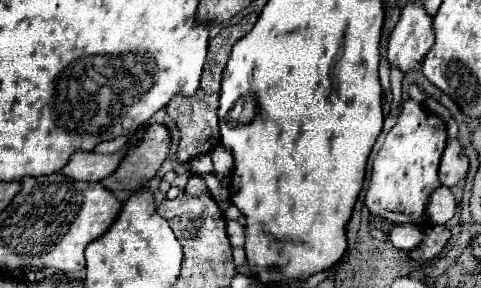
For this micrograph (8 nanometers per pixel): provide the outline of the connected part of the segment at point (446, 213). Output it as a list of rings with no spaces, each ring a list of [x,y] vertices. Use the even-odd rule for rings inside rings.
[[[439,187],[427,203],[427,219],[433,223],[445,225],[449,219],[453,219],[455,211],[457,211],[455,195],[451,191],[445,191],[443,187]]]

